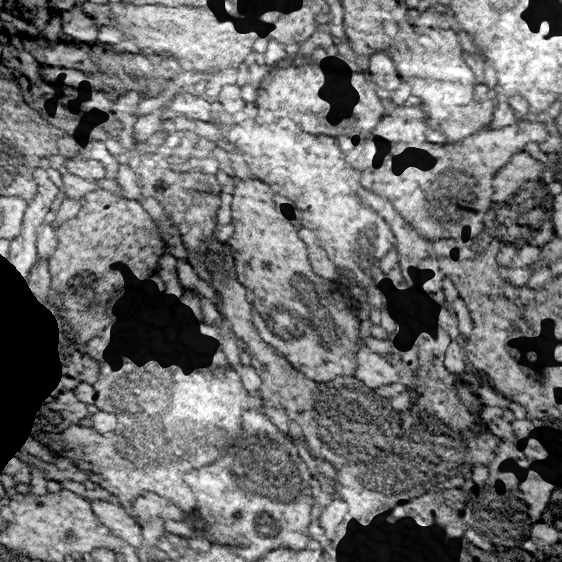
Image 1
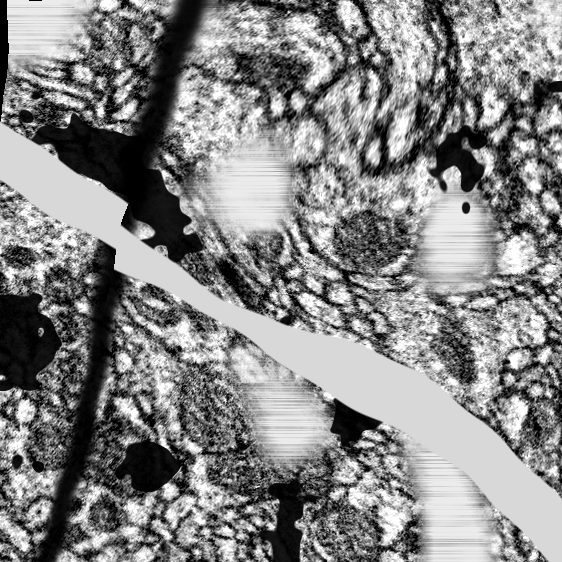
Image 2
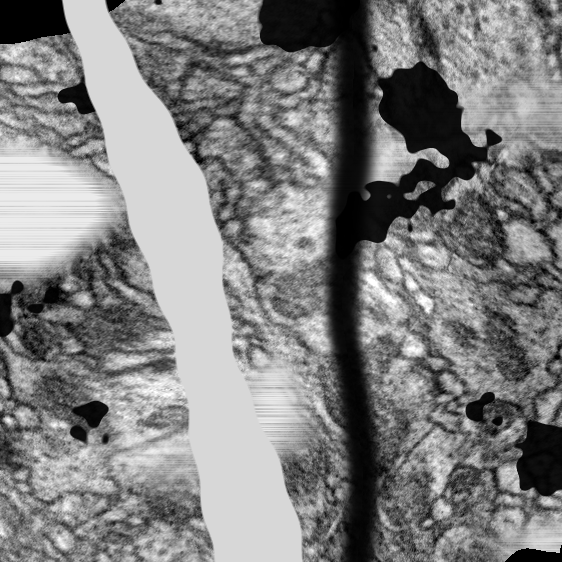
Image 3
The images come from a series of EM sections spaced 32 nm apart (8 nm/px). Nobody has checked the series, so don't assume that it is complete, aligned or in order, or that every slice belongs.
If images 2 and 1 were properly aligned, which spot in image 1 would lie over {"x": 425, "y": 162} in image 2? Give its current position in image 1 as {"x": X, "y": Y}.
{"x": 486, "y": 134}

